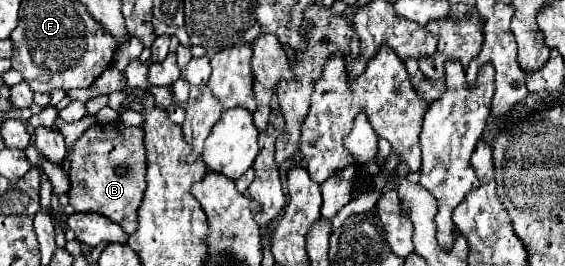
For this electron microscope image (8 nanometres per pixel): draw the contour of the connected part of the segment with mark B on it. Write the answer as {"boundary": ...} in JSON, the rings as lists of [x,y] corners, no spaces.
{"boundary":[[[121,121],[97,123],[73,145],[71,157],[71,189],[69,203],[75,211],[93,211],[121,225],[127,235],[137,231],[137,209],[145,193],[147,157],[143,145],[143,129],[127,127]]]}

